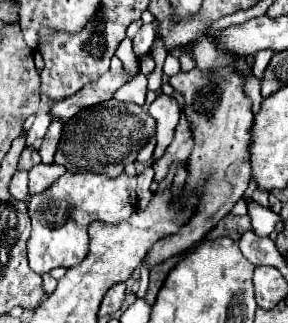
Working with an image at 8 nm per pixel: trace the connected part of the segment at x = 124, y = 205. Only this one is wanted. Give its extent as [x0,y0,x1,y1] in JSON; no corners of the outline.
[26,172,138,274]

